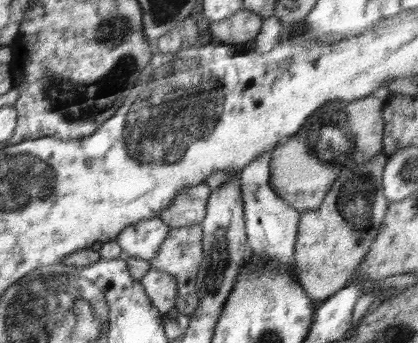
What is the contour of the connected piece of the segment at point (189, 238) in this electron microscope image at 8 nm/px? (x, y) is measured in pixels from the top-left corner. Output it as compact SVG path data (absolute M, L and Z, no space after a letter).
M199 224L171 228L170 233L166 235L166 239L156 257L150 259L150 267L165 271L176 278L177 296L176 305L174 306L182 315L192 317L196 306L198 306L198 289L197 289L197 275L201 266L201 259L203 257L202 251L202 228Z

